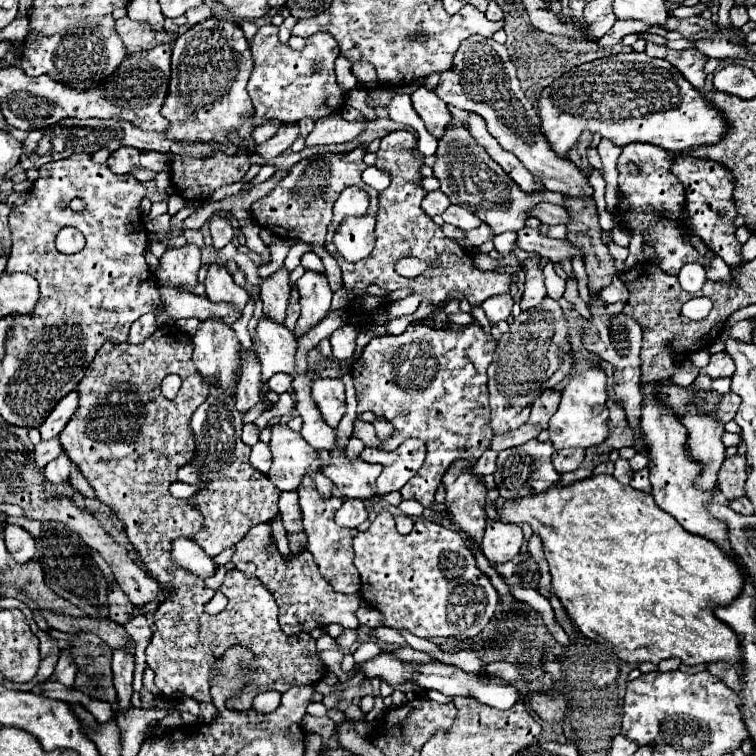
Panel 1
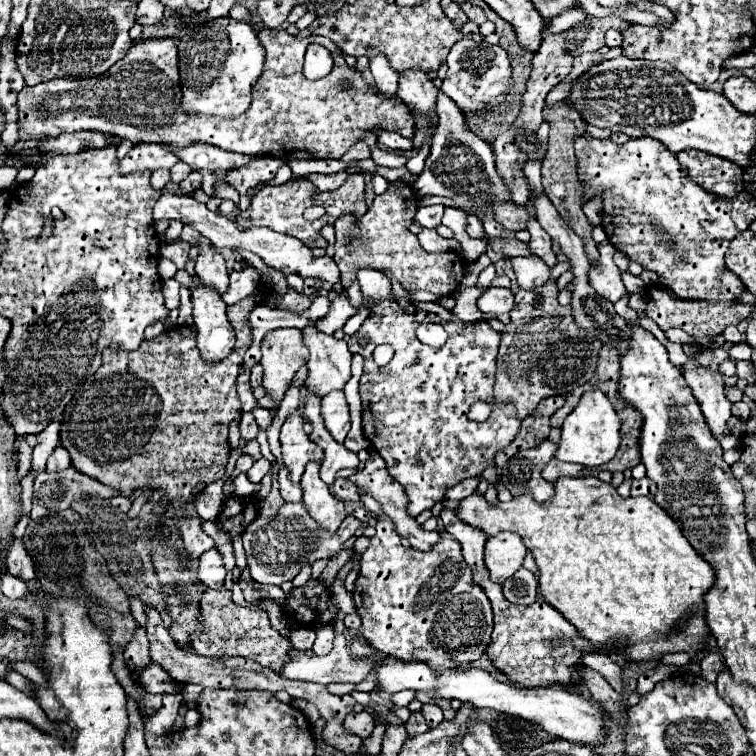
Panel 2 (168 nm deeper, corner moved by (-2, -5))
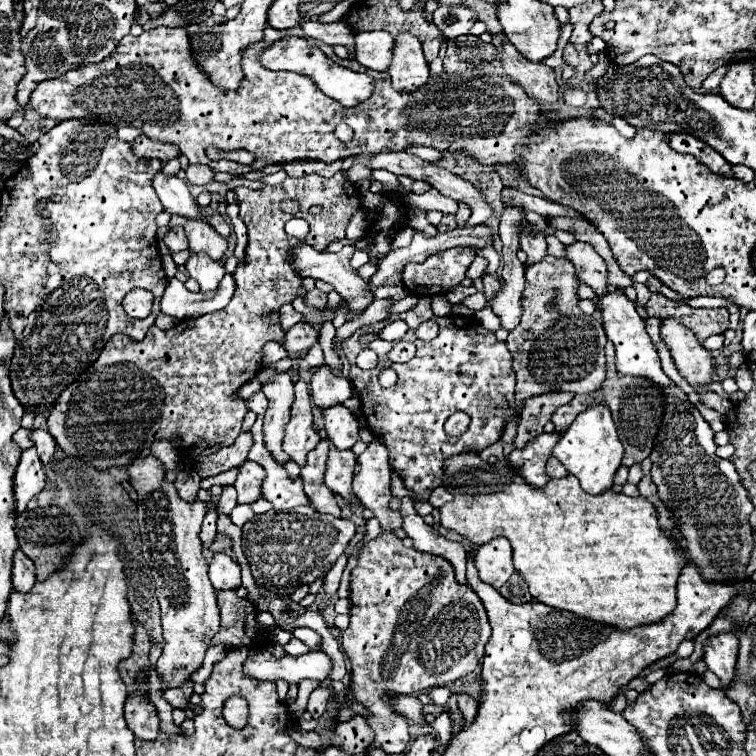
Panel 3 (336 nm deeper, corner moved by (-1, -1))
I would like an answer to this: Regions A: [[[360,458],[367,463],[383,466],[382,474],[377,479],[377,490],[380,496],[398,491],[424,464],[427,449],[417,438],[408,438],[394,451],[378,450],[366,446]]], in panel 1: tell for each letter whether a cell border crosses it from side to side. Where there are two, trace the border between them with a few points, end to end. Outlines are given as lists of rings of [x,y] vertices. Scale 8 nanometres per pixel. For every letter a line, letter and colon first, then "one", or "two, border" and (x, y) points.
A: one

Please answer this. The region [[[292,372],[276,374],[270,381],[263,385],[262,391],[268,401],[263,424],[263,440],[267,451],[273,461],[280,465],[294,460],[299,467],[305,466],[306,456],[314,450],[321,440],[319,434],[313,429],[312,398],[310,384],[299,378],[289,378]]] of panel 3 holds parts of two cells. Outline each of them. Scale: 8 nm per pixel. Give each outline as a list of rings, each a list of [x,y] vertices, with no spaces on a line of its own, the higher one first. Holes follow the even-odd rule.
[[[292,372],[276,374],[263,385],[262,391],[268,401],[263,424],[263,440],[273,461],[285,465],[292,458],[283,451],[282,442],[290,420],[291,405],[294,402],[294,378]]]
[[[295,378],[294,402],[291,405],[290,420],[286,426],[282,447],[299,467],[305,466],[307,453],[314,450],[321,440],[318,432],[313,429],[311,406],[310,384]]]

